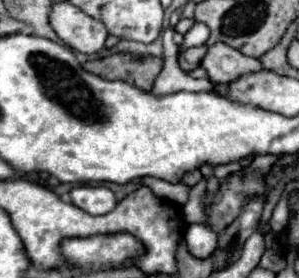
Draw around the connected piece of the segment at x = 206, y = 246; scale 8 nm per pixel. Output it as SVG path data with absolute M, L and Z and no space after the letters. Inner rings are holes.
M201 223L189 225L189 229L185 231L185 241L187 241L187 249L193 257L207 259L217 245L217 233Z

